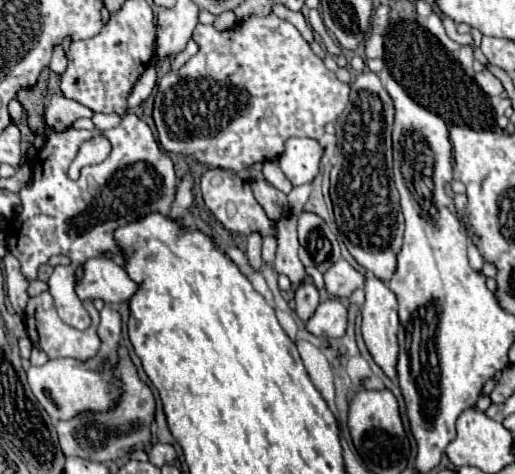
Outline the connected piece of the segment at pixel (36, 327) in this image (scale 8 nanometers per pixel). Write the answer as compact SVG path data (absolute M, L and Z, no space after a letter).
M42 292L34 298L30 298L28 302L28 308L32 308L32 314L28 312L26 316L26 324L28 324L28 330L30 330L30 338L32 338L32 344L40 350L44 350L48 354L48 358L76 358L76 360L88 360L92 358L98 348L100 348L100 338L96 334L96 328L98 328L98 310L94 308L94 304L88 300L86 302L86 308L90 312L90 318L92 318L92 326L86 328L86 330L76 330L76 328L70 328L68 324L64 324L60 320L60 316L56 314L56 306L54 306L54 300L52 300L52 294L50 292Z

